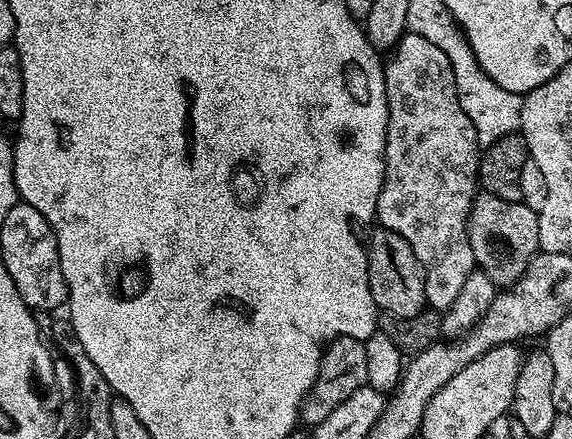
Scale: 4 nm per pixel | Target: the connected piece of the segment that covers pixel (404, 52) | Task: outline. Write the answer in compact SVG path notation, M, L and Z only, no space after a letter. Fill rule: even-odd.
M407 33L389 52L388 58L384 63L388 105L386 160L376 219L381 226L387 227L392 233L400 233L400 237L412 245L412 253L416 253L416 261L420 261L424 269L426 302L433 310L444 313L452 301L460 297L464 281L468 281L476 269L466 222L480 187L478 138L472 121L468 121L468 113L464 113L460 105L460 97L456 93L456 77L445 52L436 49L436 45L432 45L432 41L425 37Z

